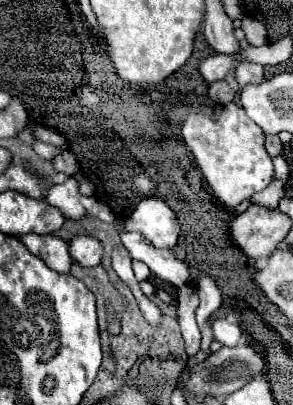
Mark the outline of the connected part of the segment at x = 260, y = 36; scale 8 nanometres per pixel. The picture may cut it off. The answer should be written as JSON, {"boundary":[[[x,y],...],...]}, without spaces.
{"boundary":[[[244,17],[242,19],[242,29],[244,29],[246,39],[252,47],[260,47],[260,45],[266,43],[266,27],[260,21],[256,21],[252,17]]]}

